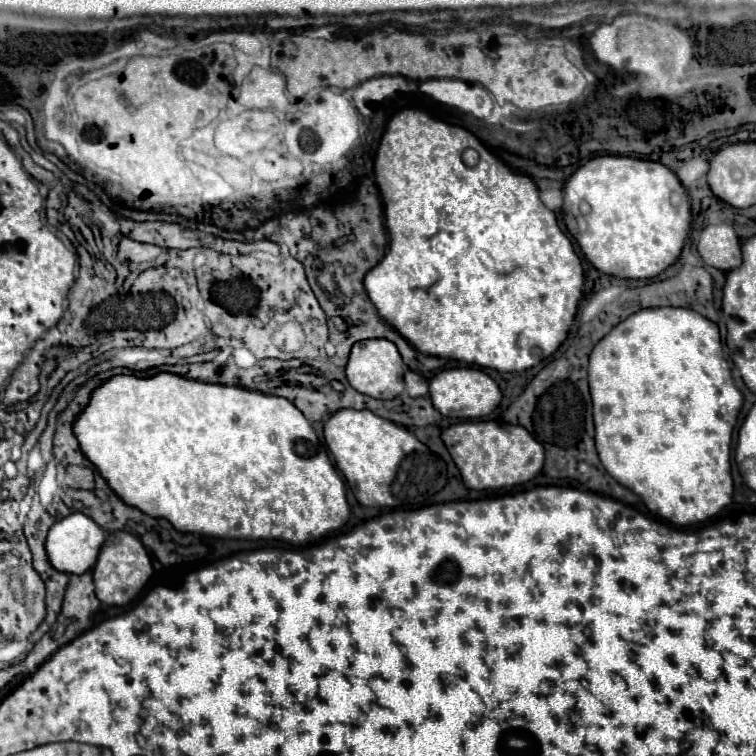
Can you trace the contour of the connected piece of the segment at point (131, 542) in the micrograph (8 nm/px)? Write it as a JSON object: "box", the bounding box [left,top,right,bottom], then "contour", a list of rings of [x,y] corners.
{"box":[93,532,153,606],"contour":[[[111,532],[101,548],[101,554],[97,558],[97,564],[93,568],[93,582],[95,582],[95,594],[101,602],[109,606],[125,606],[129,604],[141,588],[147,584],[147,580],[153,574],[151,558],[143,544],[131,536],[129,532]]]}

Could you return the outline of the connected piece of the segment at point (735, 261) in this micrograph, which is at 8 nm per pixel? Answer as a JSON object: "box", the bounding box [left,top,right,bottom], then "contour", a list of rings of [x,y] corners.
{"box":[697,224,741,272],"contour":[[[729,224],[705,226],[697,250],[705,264],[729,272],[741,264],[741,242]]]}

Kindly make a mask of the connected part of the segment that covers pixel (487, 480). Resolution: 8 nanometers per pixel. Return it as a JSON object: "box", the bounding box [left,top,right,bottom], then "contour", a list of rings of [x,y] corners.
{"box":[441,420,545,490],"contour":[[[469,420],[453,424],[441,432],[441,440],[457,464],[463,482],[471,490],[495,490],[527,482],[543,468],[545,460],[543,446],[523,426],[501,424],[495,420]]]}

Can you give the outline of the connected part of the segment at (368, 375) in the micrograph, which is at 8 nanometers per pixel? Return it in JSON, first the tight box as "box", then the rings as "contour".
{"box":[345,338,405,400],"contour":[[[385,338],[379,340],[361,340],[355,342],[349,354],[349,362],[345,366],[347,370],[347,380],[349,384],[359,390],[361,394],[367,394],[371,398],[379,398],[379,400],[391,400],[395,396],[399,396],[405,390],[403,384],[403,372],[405,372],[405,364],[401,360],[401,354],[397,352],[397,346]]]}

